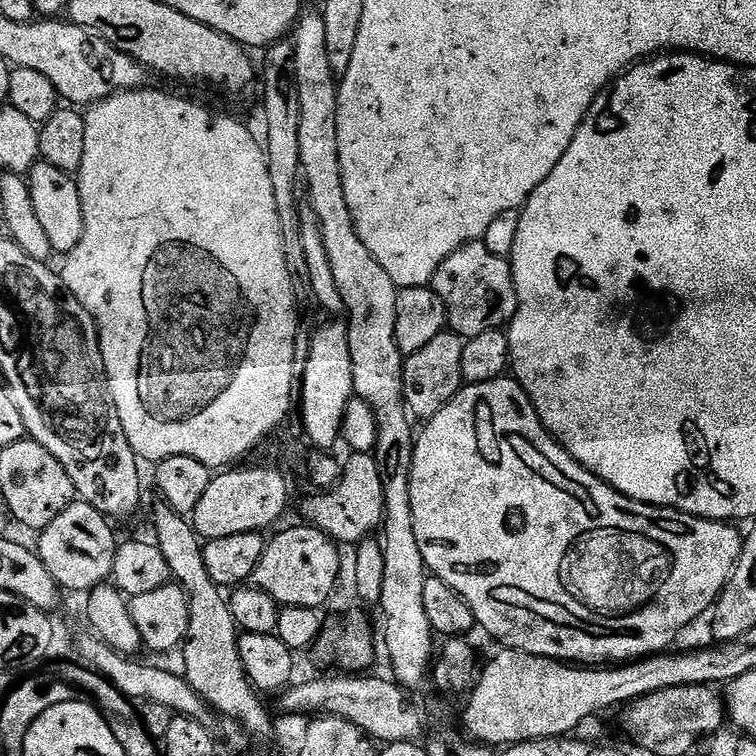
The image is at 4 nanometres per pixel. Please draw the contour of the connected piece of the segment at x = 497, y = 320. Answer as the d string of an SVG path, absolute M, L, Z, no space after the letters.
M482 242L462 246L434 274L430 285L444 303L447 327L461 338L477 336L488 328L503 329L516 313L512 266L505 257L490 254Z

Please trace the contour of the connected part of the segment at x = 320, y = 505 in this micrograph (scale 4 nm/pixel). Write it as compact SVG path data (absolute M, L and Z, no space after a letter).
M352 452L349 460L343 461L344 473L339 484L327 490L317 491L316 496L308 496L300 504L300 512L311 527L322 530L337 545L355 546L381 531L384 523L384 491L382 490L382 474L378 474L378 462L372 452Z

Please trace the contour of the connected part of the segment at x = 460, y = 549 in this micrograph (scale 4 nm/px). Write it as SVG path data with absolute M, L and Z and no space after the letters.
M501 378L491 380L490 382L482 382L481 384L470 384L461 387L460 393L446 406L442 406L442 410L438 410L438 414L434 414L431 420L423 425L424 429L419 429L416 436L416 449L414 450L414 462L412 463L412 473L410 474L410 506L414 510L414 534L418 538L418 550L422 550L422 558L424 559L425 569L431 575L437 576L442 582L446 582L446 586L450 586L457 594L465 600L470 606L470 610L474 610L476 615L476 623L482 629L485 628L490 635L496 636L497 645L505 648L516 648L519 652L529 652L535 656L549 656L551 660L559 660L561 662L571 662L576 666L612 666L617 662L631 662L634 660L643 660L646 656L654 656L663 653L665 650L671 649L672 643L676 640L676 635L683 628L688 628L704 611L707 613L709 609L715 605L716 599L724 593L724 588L728 585L728 579L732 576L734 566L738 562L738 558L742 554L742 546L744 545L744 536L739 532L739 527L733 526L728 522L718 520L707 520L701 516L691 516L685 512L679 512L677 508L659 508L653 504L643 504L634 498L626 498L626 494L622 494L618 490L614 490L606 482L602 482L594 474L590 474L590 470L582 467L572 455L565 450L562 445L553 438L551 434L544 429L544 423L538 418L538 414L534 410L534 406L530 402L530 398L524 393L524 388L515 378Z

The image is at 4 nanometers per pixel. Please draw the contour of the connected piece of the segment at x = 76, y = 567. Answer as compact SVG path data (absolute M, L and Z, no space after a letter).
M73 502L39 533L40 557L61 589L87 594L111 577L118 539L108 524L111 524L109 517L102 515L94 506Z

